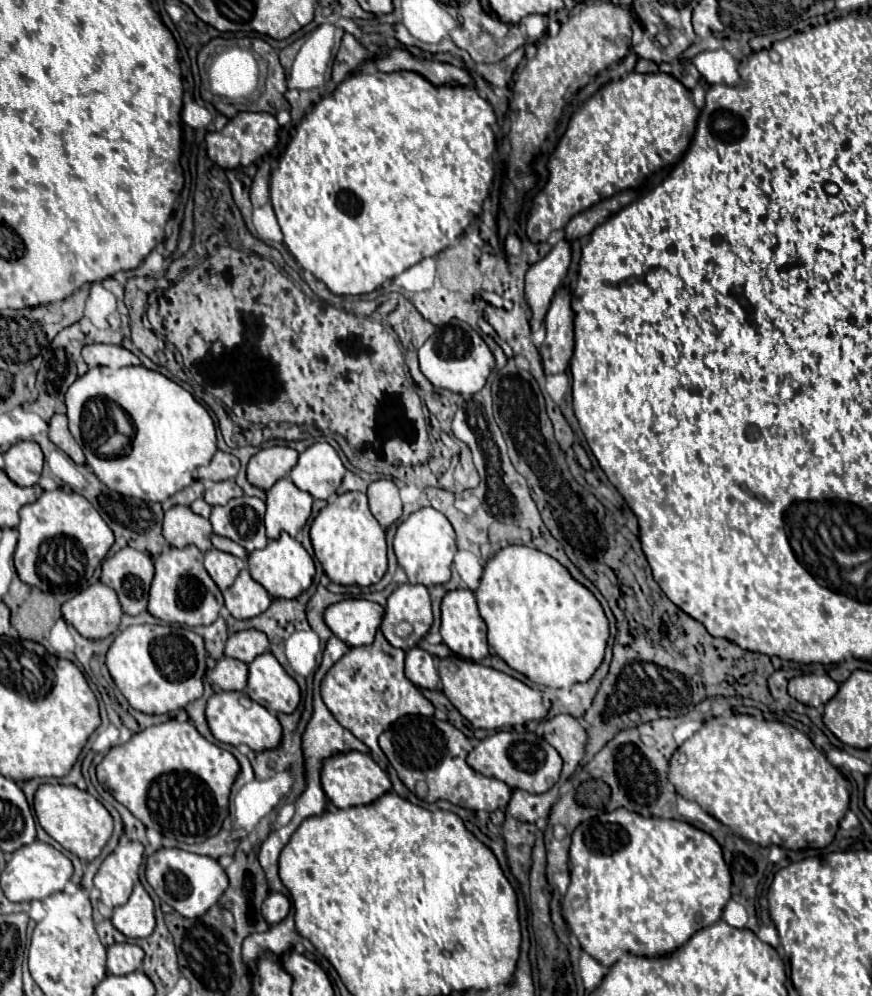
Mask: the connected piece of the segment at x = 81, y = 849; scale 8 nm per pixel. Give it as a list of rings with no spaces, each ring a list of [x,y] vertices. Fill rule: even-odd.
[[[59,783],[39,785],[39,789],[35,793],[33,807],[35,807],[35,815],[37,815],[39,825],[57,843],[61,843],[67,851],[75,853],[85,863],[93,861],[111,837],[113,817],[109,815],[109,811],[103,807],[101,801],[97,801],[87,791],[77,789],[75,785],[59,785]]]

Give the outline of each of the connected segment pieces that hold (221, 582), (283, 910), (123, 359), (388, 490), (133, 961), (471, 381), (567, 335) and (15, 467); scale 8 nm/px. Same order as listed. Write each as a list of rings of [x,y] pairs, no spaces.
[[[209,549],[205,551],[205,569],[209,571],[209,575],[213,577],[213,581],[219,585],[219,589],[227,589],[235,577],[239,575],[239,571],[245,567],[245,563],[225,551],[219,549]]]
[[[271,891],[269,897],[265,899],[261,911],[263,911],[263,917],[265,917],[265,921],[267,921],[269,925],[281,923],[281,921],[287,917],[287,913],[289,913],[289,901],[287,901],[285,895]]]
[[[93,343],[83,347],[83,359],[89,367],[95,365],[107,365],[111,369],[119,369],[123,365],[139,365],[139,357],[133,355],[129,349],[121,345],[105,345],[105,343]]]
[[[377,479],[377,481],[369,483],[367,499],[369,499],[369,509],[371,509],[373,517],[381,523],[383,529],[387,529],[393,521],[397,521],[401,517],[399,489],[393,481]]]
[[[113,943],[107,947],[107,971],[113,975],[133,973],[143,961],[143,949],[133,943]]]
[[[451,319],[447,325],[437,327],[437,331],[419,347],[419,365],[423,375],[441,389],[453,393],[477,393],[483,389],[489,373],[495,367],[495,357],[479,333],[465,321]]]
[[[557,291],[551,307],[545,315],[545,343],[541,347],[545,375],[563,373],[573,355],[573,311],[569,303],[569,291]]]
[[[19,441],[5,453],[5,473],[21,487],[33,487],[39,481],[41,469],[43,451],[35,441]]]

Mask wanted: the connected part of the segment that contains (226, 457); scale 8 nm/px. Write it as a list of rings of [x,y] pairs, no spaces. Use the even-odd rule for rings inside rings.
[[[217,449],[211,463],[205,467],[199,467],[199,477],[211,479],[211,481],[225,481],[225,479],[235,479],[237,471],[239,471],[239,459],[231,453]]]

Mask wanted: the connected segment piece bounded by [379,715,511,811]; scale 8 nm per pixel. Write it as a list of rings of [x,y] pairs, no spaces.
[[[407,715],[381,733],[379,745],[407,789],[415,791],[417,781],[427,783],[427,801],[445,799],[453,805],[475,811],[495,811],[507,807],[509,803],[511,789],[503,781],[483,777],[465,763],[465,757],[473,747],[469,739],[447,721],[437,721],[435,717],[423,715]]]

